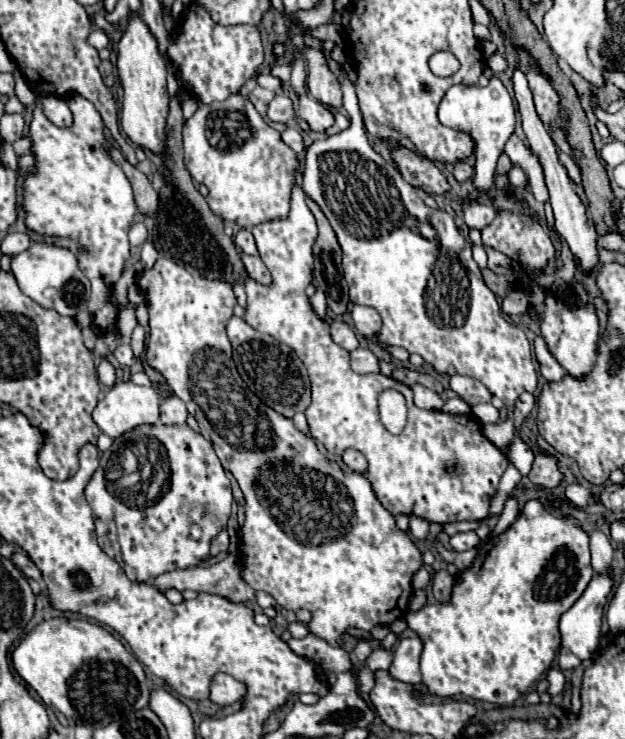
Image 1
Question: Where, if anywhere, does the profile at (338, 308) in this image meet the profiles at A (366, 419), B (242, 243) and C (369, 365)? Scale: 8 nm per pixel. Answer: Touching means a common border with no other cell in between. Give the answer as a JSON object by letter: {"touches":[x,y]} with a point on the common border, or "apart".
{"A":{"touches":[315,236]},"B":"apart","C":"apart"}

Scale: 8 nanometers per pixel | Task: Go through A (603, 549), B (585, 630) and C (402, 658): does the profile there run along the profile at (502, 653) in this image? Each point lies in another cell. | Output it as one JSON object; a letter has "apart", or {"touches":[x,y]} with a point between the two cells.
{"A":{"touches":[590,555]},"B":{"touches":[565,611]},"C":{"touches":[419,657]}}

